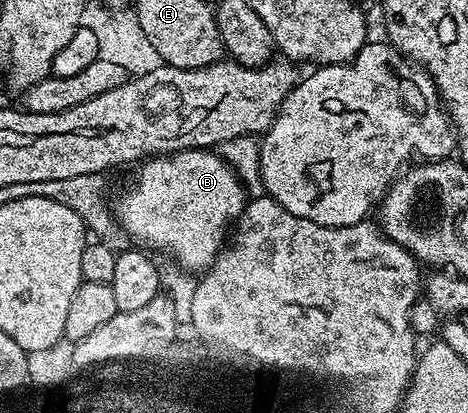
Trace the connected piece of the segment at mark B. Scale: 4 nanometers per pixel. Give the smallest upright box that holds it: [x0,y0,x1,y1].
[116,149,248,274]

